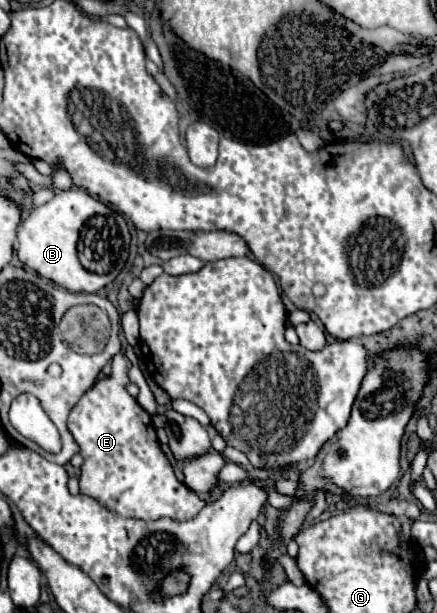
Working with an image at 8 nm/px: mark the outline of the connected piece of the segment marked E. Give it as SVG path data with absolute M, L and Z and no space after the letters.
M116 354L112 358L112 374L98 380L68 416L68 430L84 458L80 492L124 518L158 520L166 516L190 520L206 502L176 480L168 458L160 450L150 416L126 392L128 382L128 362L124 354Z

